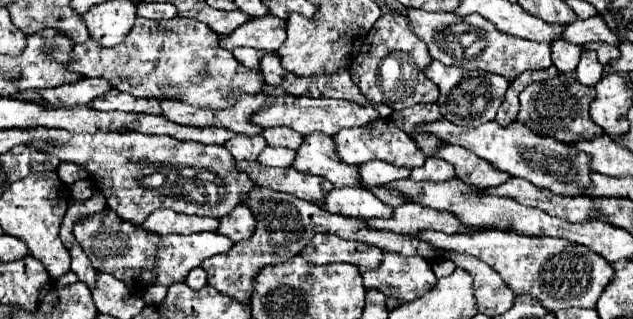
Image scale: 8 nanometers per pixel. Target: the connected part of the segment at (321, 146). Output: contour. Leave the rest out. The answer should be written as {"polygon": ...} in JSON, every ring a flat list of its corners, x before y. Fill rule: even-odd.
{"polygon":[[310,133,302,137,302,143,296,149,296,159,292,167,304,173,320,175,328,179,334,187,340,187,340,185,360,187,360,183,356,181,356,167,340,163,336,157,336,151,332,149,332,139,320,133]]}

